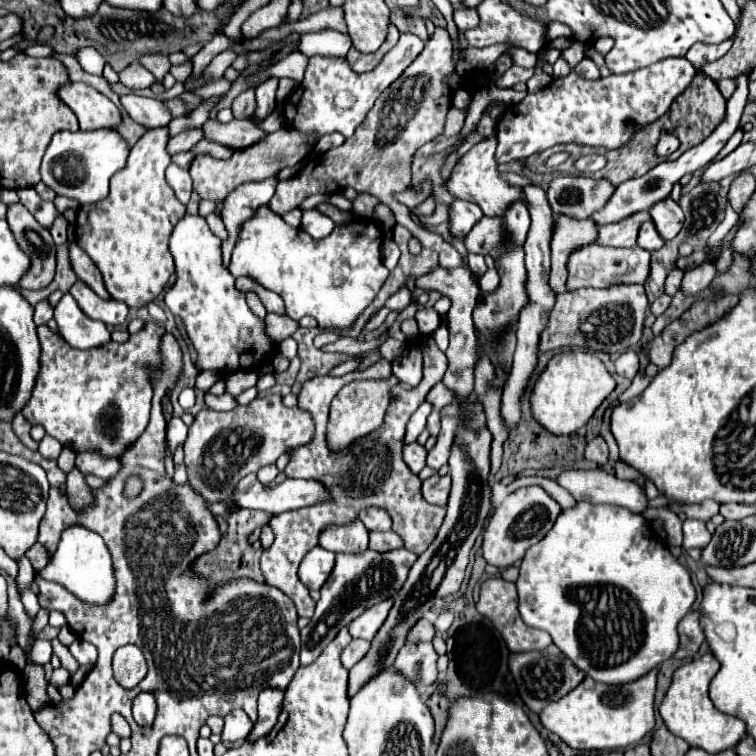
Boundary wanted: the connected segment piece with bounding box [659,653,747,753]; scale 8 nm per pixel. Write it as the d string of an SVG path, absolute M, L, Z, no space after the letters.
M705 653L703 657L697 657L681 665L673 673L671 687L667 689L663 703L659 707L659 713L671 733L685 739L691 747L705 749L707 753L719 753L725 749L733 749L739 743L739 737L747 735L747 725L741 719L735 719L715 709L707 695L707 687L717 671L719 671L719 663L711 653Z

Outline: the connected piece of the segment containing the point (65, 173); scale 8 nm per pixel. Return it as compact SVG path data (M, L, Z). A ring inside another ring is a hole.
M95 129L95 131L57 131L45 151L41 163L41 177L47 187L57 195L79 201L79 205L89 205L103 201L109 193L109 179L125 167L129 147L113 129Z

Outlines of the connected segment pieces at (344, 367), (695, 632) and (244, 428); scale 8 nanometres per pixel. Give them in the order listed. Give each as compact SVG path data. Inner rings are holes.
M347 359L347 361L343 361L343 363L339 363L337 365L337 369L331 369L331 377L341 377L341 375L345 375L345 373L351 373L351 371L355 371L359 367L359 361L357 359Z
M691 611L679 623L679 649L675 651L673 657L675 659L693 657L699 651L703 641L705 641L705 635L699 625L699 613Z
M263 395L245 407L237 405L225 413L211 409L199 411L183 445L189 485L203 495L205 501L225 503L229 513L237 513L239 505L233 501L235 483L247 473L257 473L263 465L273 465L289 447L305 445L311 437L313 421L309 413L283 407L279 395Z

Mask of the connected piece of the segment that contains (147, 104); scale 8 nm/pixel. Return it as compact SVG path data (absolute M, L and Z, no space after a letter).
M129 93L129 95L121 95L121 105L137 123L145 125L147 129L163 127L171 121L169 111L163 107L159 99Z

